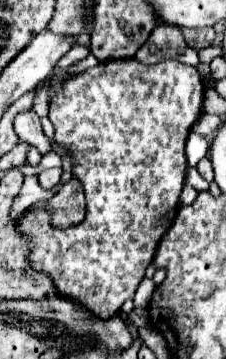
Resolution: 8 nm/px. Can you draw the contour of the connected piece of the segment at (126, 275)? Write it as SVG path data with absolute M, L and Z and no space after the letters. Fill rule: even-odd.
M135 58L107 60L89 68L85 74L67 80L51 102L49 118L55 126L55 142L73 160L73 176L85 190L87 214L77 226L53 228L51 214L43 202L37 202L17 220L17 230L29 244L29 266L49 274L63 298L79 302L95 318L109 320L125 300L133 298L159 240L171 228L185 184L185 142L193 122L201 116L201 104L201 76L195 66L175 60L145 66Z

